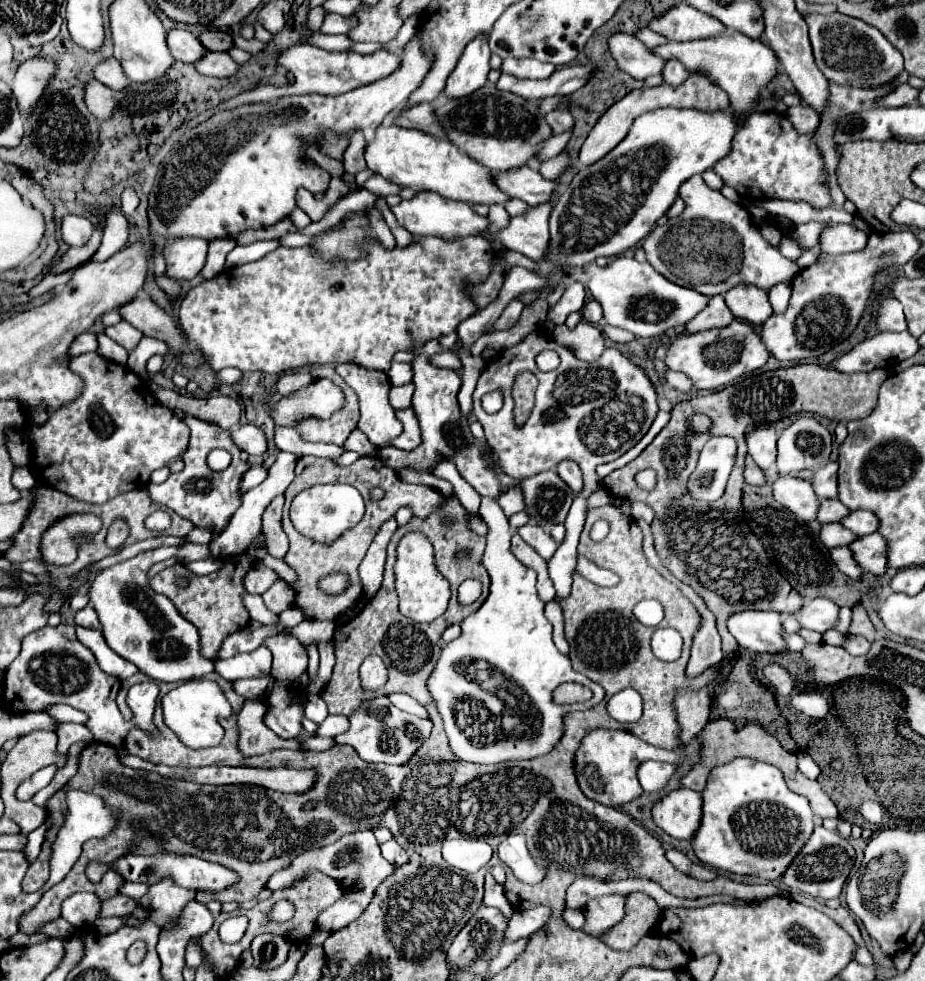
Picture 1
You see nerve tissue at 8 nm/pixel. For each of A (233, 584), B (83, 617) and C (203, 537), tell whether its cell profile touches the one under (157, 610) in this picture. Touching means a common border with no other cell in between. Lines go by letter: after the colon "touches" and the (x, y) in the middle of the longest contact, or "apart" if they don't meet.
A: touches (182, 617)
B: touches (96, 613)
C: touches (195, 543)

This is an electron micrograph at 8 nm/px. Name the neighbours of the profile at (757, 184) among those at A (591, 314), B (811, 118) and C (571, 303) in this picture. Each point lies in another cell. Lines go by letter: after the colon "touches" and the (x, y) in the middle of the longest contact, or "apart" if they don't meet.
A: apart
B: touches (795, 127)
C: apart

